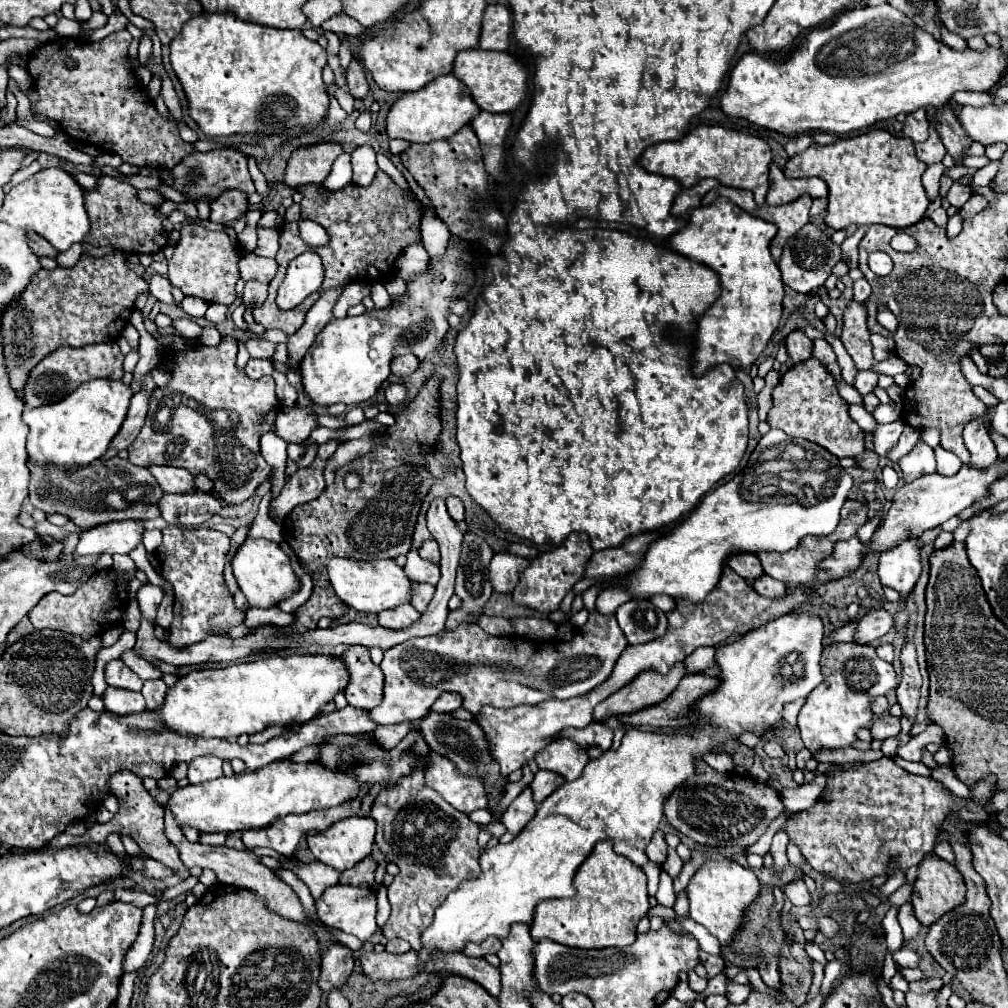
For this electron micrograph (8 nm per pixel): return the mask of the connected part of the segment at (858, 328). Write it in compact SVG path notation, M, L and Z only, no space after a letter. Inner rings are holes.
M851 301L843 313L843 331L839 339L843 341L845 351L851 355L859 371L869 369L875 363L869 335L871 333L865 323L865 307Z

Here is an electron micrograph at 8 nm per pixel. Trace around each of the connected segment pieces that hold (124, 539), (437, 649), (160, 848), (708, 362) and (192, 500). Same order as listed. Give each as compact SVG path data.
M141 519L105 523L101 527L83 531L75 553L77 555L131 553L141 543L143 531L145 531L145 525Z
M599 611L589 613L587 623L573 631L571 641L559 637L547 641L515 639L515 635L493 637L479 625L411 639L385 651L379 665L385 675L385 697L379 707L369 711L369 717L377 725L419 721L447 691L459 693L463 697L463 707L471 715L479 715L485 705L507 709L545 699L579 697L609 677L615 661L627 645L625 635L621 635L621 629L617 627L615 615L601 615Z
M121 771L121 773L113 775L113 779L109 779L109 787L111 787L113 795L119 799L119 805L121 805L119 811L113 815L113 819L111 819L109 823L105 823L105 825L103 825L103 823L93 823L93 825L89 825L89 823L85 821L85 827L87 827L85 835L81 835L81 837L72 836L63 832L51 840L48 847L62 849L63 847L78 845L80 843L89 844L91 841L95 843L95 839L97 839L99 843L105 843L107 835L115 831L115 833L119 833L119 835L129 835L129 837L141 847L141 851L143 851L147 857L151 857L151 859L155 859L155 861L161 861L161 863L167 865L167 867L177 869L177 875L183 877L183 879L187 879L187 877L189 877L189 871L187 871L185 865L181 863L177 847L175 847L173 843L169 843L169 839L167 839L165 833L163 833L163 807L143 789L141 779L139 779L137 775L133 775L133 773L129 773L129 771Z
M717 197L713 205L693 209L687 223L667 241L661 241L665 249L707 265L719 275L721 293L717 301L695 321L697 331L693 337L691 365L695 377L705 375L705 371L717 363L747 367L763 355L779 325L783 301L781 273L769 253L769 243L775 233L777 227L771 223L751 217L729 199Z
M163 493L157 507L169 525L199 527L219 513L221 503L211 493Z

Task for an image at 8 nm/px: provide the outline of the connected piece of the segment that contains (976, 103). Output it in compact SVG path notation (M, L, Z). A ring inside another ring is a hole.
M959 91L957 95L953 95L953 99L959 105L971 105L971 107L987 107L991 103L989 93L977 93L977 91Z

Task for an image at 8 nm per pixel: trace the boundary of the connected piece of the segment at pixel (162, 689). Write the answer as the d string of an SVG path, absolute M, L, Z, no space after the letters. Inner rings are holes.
M157 679L153 683L145 683L141 689L141 695L145 697L149 711L157 711L163 705L165 693L167 693L167 685L161 679Z

